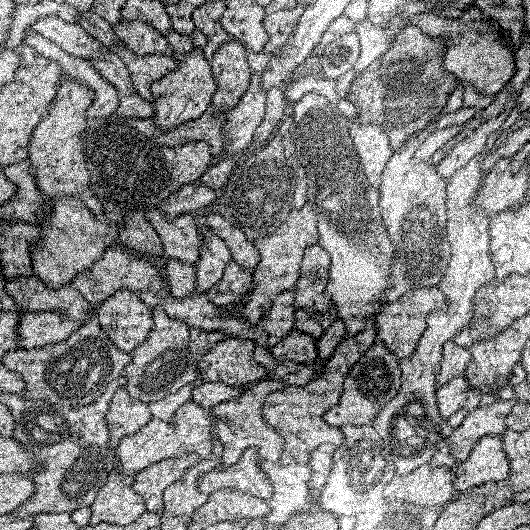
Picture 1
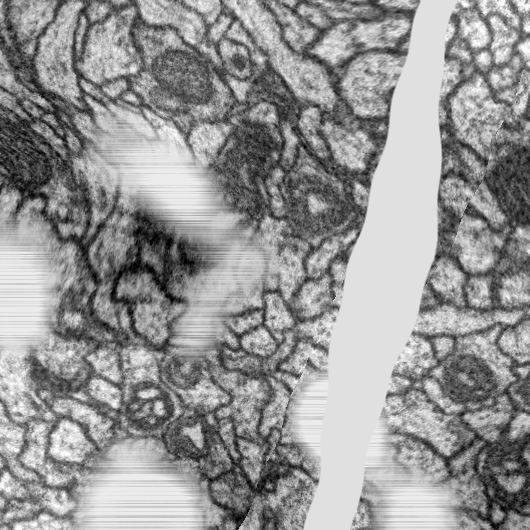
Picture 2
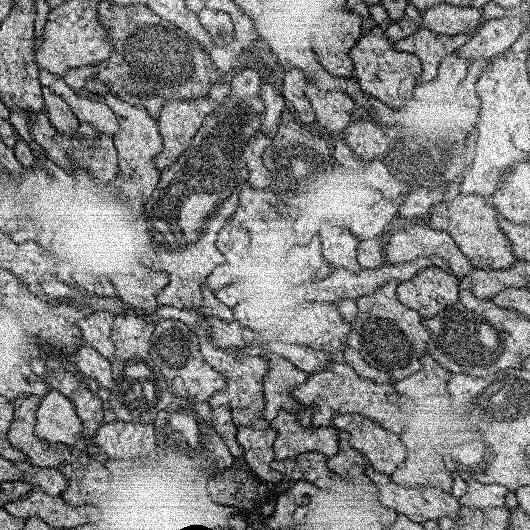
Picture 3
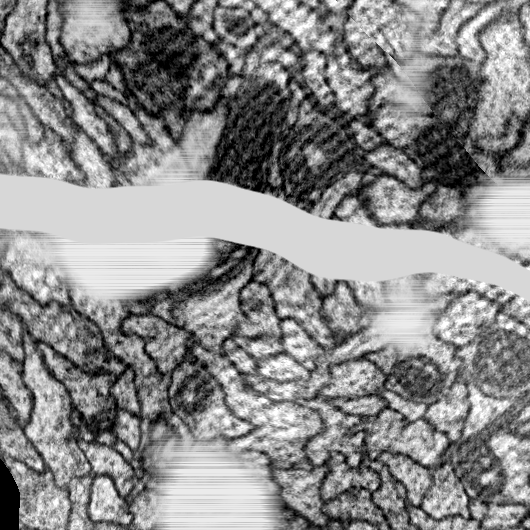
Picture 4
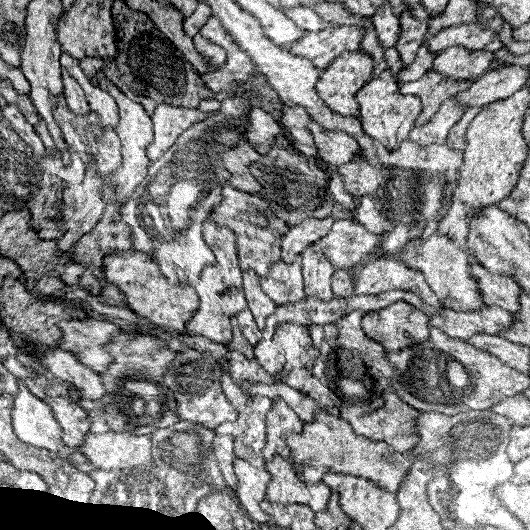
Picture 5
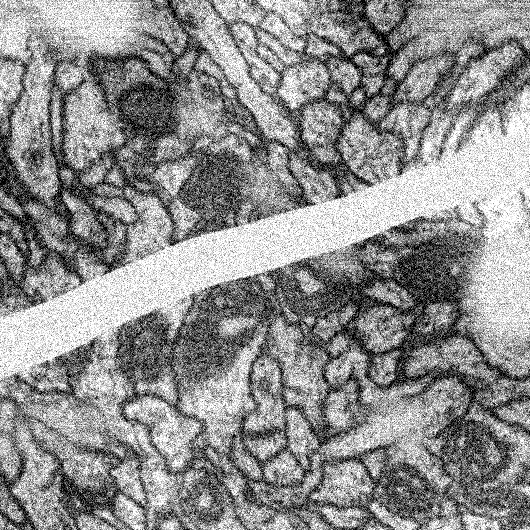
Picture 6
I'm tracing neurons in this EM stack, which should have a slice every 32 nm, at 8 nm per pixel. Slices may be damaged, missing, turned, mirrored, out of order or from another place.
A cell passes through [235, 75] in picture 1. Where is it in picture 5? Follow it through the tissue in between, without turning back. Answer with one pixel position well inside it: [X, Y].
[345, 77]

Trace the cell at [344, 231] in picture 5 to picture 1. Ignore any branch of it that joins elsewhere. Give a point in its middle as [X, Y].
[179, 242]

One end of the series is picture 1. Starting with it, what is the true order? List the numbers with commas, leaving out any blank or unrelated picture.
1, 4, 6, 2, 3, 5

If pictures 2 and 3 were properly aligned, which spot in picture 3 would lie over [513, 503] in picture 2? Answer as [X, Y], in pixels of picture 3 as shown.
[473, 474]

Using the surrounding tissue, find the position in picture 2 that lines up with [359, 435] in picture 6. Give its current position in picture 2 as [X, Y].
[432, 317]

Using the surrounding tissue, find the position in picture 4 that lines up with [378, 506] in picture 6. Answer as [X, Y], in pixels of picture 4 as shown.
[390, 395]

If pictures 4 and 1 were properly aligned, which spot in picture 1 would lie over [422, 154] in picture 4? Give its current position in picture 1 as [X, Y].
[162, 186]

